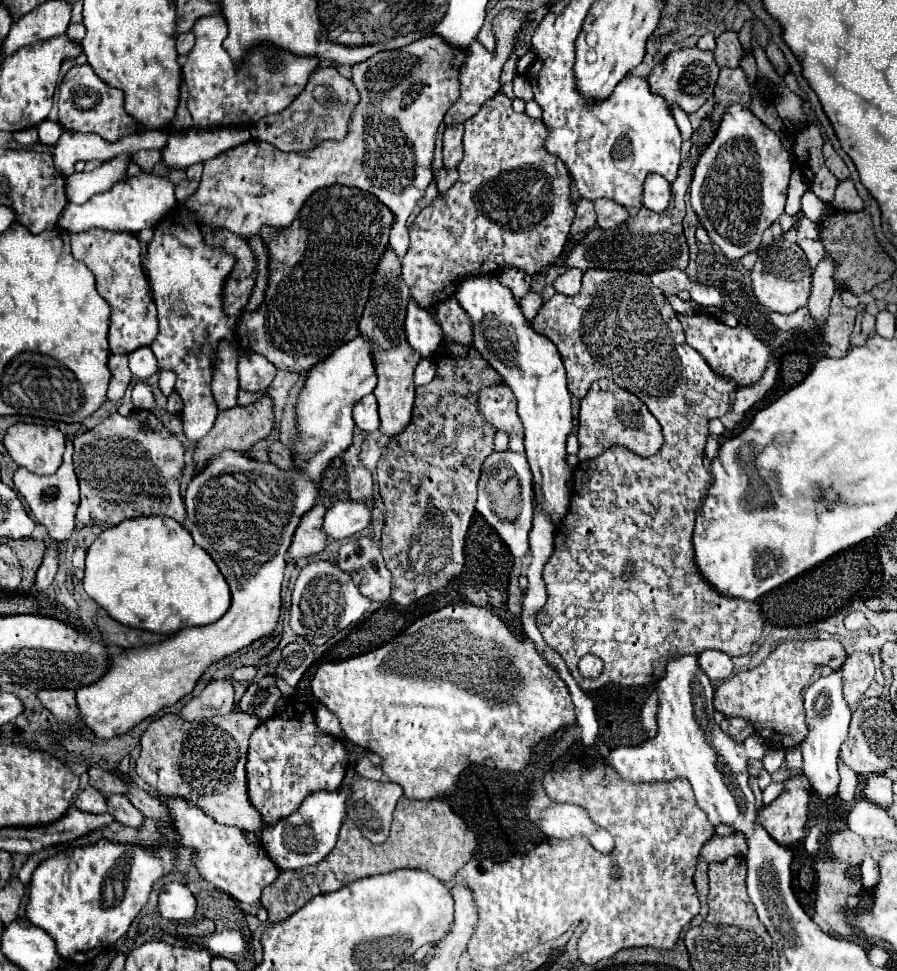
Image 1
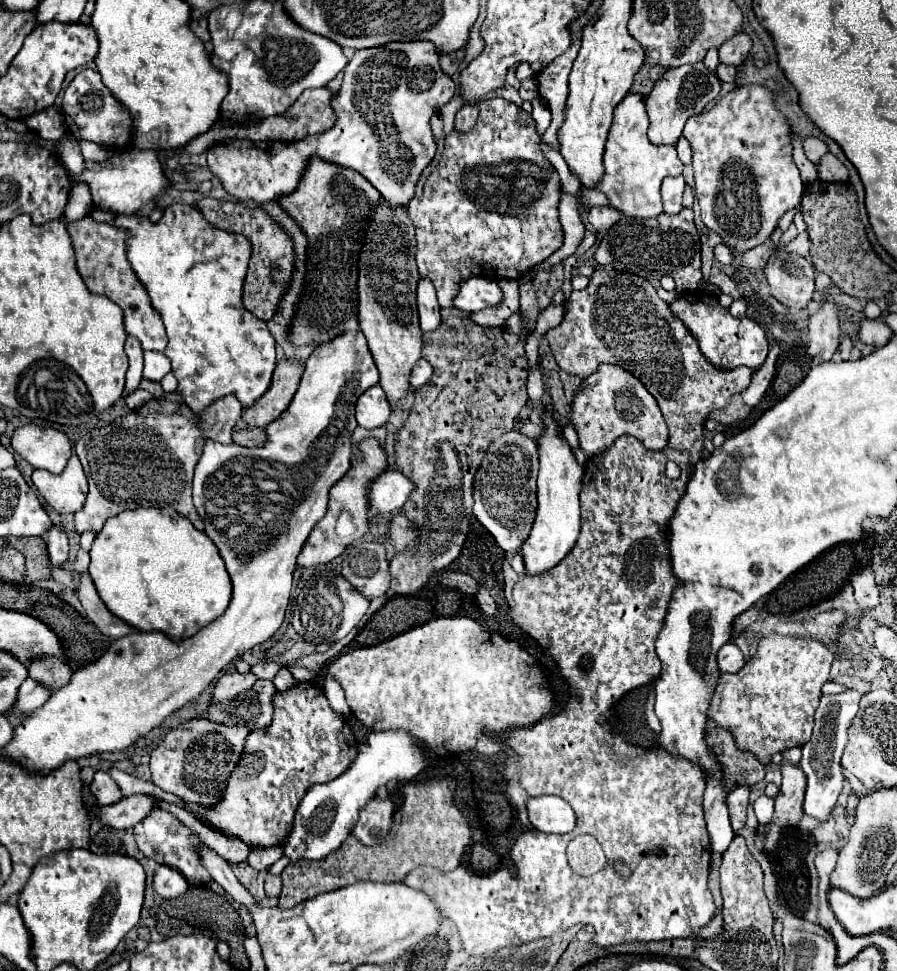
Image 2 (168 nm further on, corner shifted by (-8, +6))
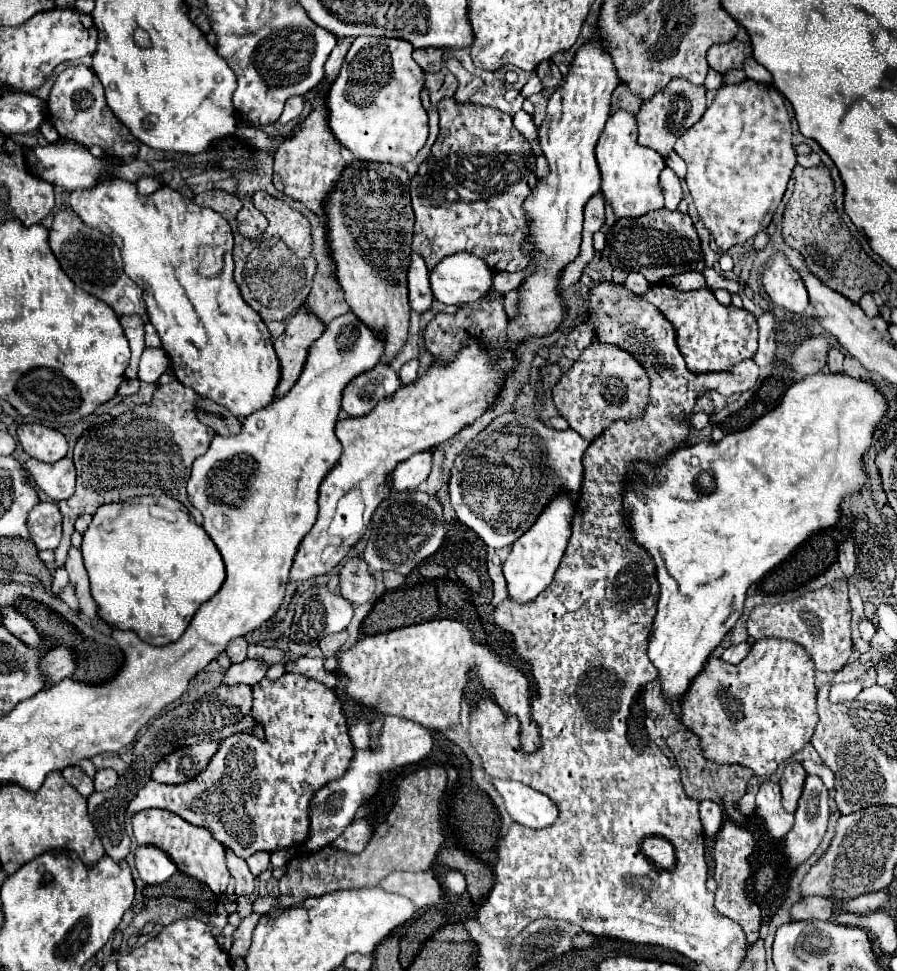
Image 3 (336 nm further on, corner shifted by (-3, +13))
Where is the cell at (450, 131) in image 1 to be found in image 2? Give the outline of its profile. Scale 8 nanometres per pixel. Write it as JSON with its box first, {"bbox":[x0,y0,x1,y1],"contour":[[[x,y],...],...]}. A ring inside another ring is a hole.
{"bbox":[456,105,478,131],"contour":[[[464,105],[458,113],[456,113],[456,129],[460,131],[470,131],[474,121],[478,117],[478,107],[472,105]]]}

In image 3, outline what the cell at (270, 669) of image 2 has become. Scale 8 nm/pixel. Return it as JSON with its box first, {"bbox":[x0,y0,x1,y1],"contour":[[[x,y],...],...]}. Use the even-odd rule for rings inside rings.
{"bbox":[225,638,247,662],"contour":[[[235,638],[235,640],[227,646],[225,652],[229,654],[231,662],[243,662],[245,658],[247,658],[247,642],[245,642],[245,638]]]}

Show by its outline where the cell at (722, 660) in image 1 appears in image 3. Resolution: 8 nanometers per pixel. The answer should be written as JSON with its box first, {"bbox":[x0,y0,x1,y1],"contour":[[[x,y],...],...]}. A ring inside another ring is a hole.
{"bbox":[721,644,751,664],"contour":[[[735,644],[735,646],[729,646],[729,648],[721,654],[721,660],[729,662],[729,664],[739,664],[739,662],[749,654],[749,646],[751,646],[751,644]]]}

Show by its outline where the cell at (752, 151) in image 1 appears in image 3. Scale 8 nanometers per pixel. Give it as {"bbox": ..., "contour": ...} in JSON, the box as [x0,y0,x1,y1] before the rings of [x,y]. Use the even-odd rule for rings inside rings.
{"bbox":[675,80,797,252],"contour":[[[743,80],[741,84],[735,86],[721,86],[717,90],[713,104],[705,110],[705,114],[677,140],[675,152],[689,166],[685,180],[693,196],[695,208],[723,252],[727,252],[731,246],[745,244],[759,230],[771,224],[773,220],[771,214],[781,204],[791,170],[797,164],[791,138],[793,138],[791,116],[783,96],[771,84]]]}

